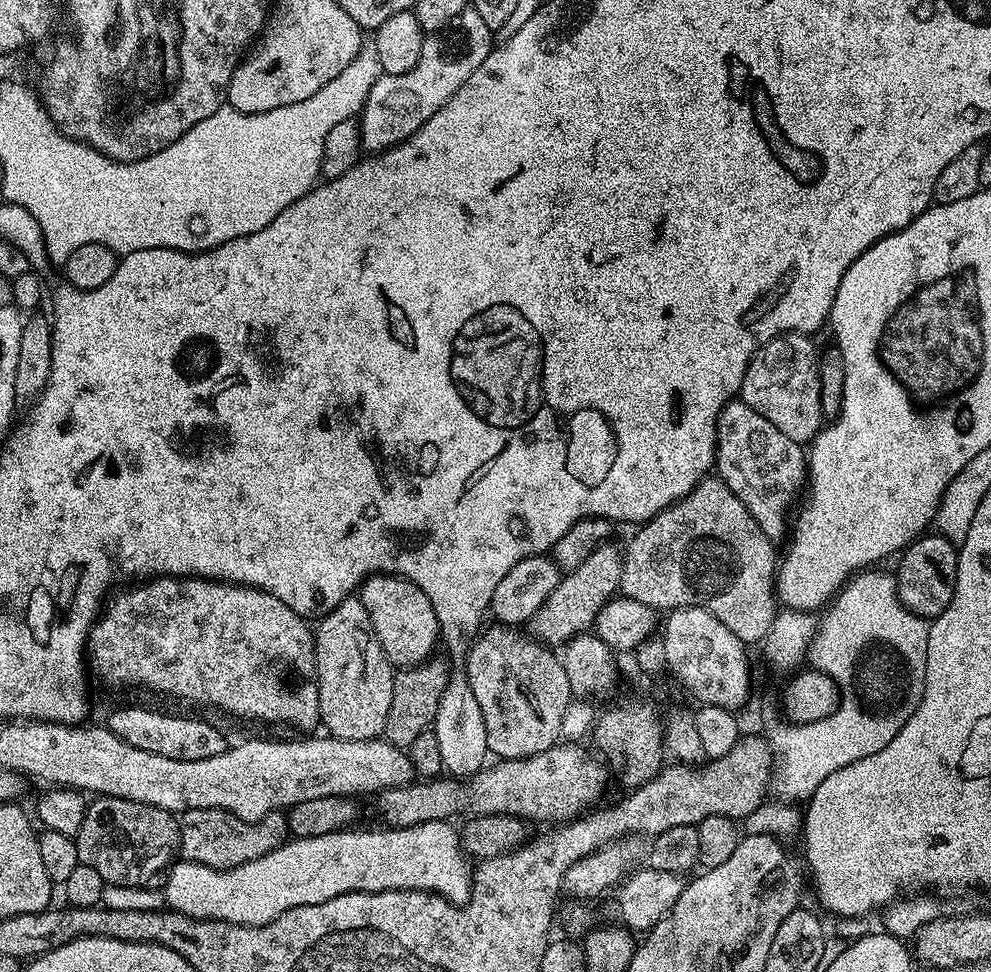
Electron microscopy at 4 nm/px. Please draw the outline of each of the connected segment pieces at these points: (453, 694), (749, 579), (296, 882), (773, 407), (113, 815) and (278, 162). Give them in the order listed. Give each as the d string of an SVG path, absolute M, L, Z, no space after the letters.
M463 671L451 673L442 698L438 702L434 731L438 738L438 750L442 754L444 772L449 777L467 778L485 767L490 756L486 742L486 726L482 722L478 698L474 698L474 690L470 690L470 682Z
M712 474L698 481L694 486L694 490L690 490L690 494L686 494L678 503L672 504L666 510L659 512L654 519L639 525L633 532L636 533L633 534L628 548L623 549L624 565L622 566L622 578L620 579L620 592L623 595L634 598L638 602L657 610L705 608L710 614L714 614L714 618L718 618L718 622L722 622L722 626L726 626L726 630L738 634L738 638L746 646L753 646L752 644L756 643L759 645L766 640L771 624L778 613L778 597L776 595L778 552L772 549L775 548L772 539L766 534L762 534L758 522L754 520L750 510L742 502L742 498L738 498L738 494L734 494L734 490L730 490L730 486L726 482L722 482L719 476Z
M435 820L434 822L422 822L413 828L389 828L381 827L381 832L352 832L353 830L341 830L331 832L330 834L322 834L321 836L302 836L299 838L289 839L287 842L275 848L274 851L268 852L265 856L259 856L253 860L248 860L242 866L234 866L233 868L211 868L205 864L196 864L193 860L184 860L176 862L167 869L166 877L168 881L164 884L164 896L168 899L167 907L173 912L181 912L187 916L193 916L199 920L221 920L222 922L230 922L231 924L249 924L257 928L263 924L274 922L274 918L278 918L286 910L297 908L303 904L321 904L330 898L338 898L347 892L385 892L386 890L398 890L405 888L406 890L418 890L419 892L435 892L437 896L444 897L451 904L459 904L461 906L467 904L472 897L472 878L473 869L468 869L470 863L469 857L466 855L462 836L459 831L452 829L453 825L446 820Z
M786 332L763 344L750 358L738 393L746 406L758 410L766 422L774 422L786 438L794 438L794 442L801 446L811 445L826 424L822 410L818 351L812 340L815 339L799 332Z
M96 796L93 801L74 839L80 862L96 870L105 885L139 889L173 863L180 846L180 826L173 813L117 796Z
M364 42L354 60L336 78L331 78L328 85L322 86L316 94L310 95L310 98L306 98L305 101L294 102L293 105L282 106L278 109L266 110L265 113L240 113L229 106L222 107L210 118L206 118L206 122L198 122L198 126L194 126L186 134L182 134L182 138L178 138L178 142L129 164L112 160L109 156L103 156L98 150L78 140L72 144L64 144L64 140L56 140L56 188L52 188L52 204L56 204L56 208L60 208L60 212L64 212L64 216L60 216L60 220L44 220L44 224L48 224L48 239L44 241L44 245L48 251L49 261L53 265L62 266L66 262L66 258L70 258L70 254L74 254L74 250L78 250L78 246L86 246L87 244L101 244L114 250L117 254L127 254L138 250L158 250L159 248L169 248L179 252L208 252L211 248L222 246L234 238L242 238L246 234L254 234L258 230L270 226L270 222L274 222L274 218L278 218L278 214L282 214L282 210L286 210L286 206L290 206L295 200L306 195L310 189L316 187L321 179L320 163L326 146L326 134L330 134L331 128L338 126L338 122L346 122L359 117L364 110L364 103L370 94L370 89L374 87L374 82L378 82L378 78L382 75L385 73L382 70L382 61L378 58L375 43Z

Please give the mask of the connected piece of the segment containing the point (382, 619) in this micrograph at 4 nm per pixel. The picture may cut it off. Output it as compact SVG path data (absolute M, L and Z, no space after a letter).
M369 576L358 589L358 599L370 614L374 634L386 658L397 669L416 668L435 653L432 651L440 640L438 618L434 606L430 606L430 598L426 598L414 582L402 576Z

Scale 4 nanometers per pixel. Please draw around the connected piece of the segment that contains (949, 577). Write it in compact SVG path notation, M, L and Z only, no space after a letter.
M939 534L921 535L904 549L899 557L900 565L894 568L896 585L900 601L914 614L925 618L934 618L950 606L950 598L954 598L954 586L958 574L958 551L953 541Z

